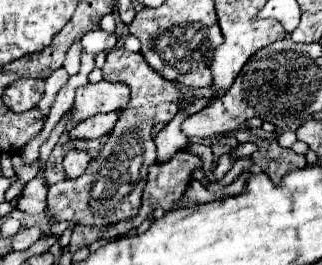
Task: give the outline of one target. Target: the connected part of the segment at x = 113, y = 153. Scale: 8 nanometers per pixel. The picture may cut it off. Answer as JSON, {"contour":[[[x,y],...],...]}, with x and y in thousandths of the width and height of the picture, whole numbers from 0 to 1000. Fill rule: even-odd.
{"contour":[[[351,181],[332,196],[332,226],[314,264],[326,302],[394,317],[404,374],[391,408],[376,415],[363,468],[339,498],[326,551],[314,558],[307,589],[289,596],[264,657],[245,664],[239,679],[177,687],[152,702],[146,732],[152,853],[189,830],[214,830],[220,845],[326,853],[419,815],[419,800],[438,777],[457,634],[481,619],[481,528],[469,513],[469,483],[488,460],[525,460],[556,415],[562,340],[550,332],[543,309],[494,287],[457,242],[438,196]]]}

